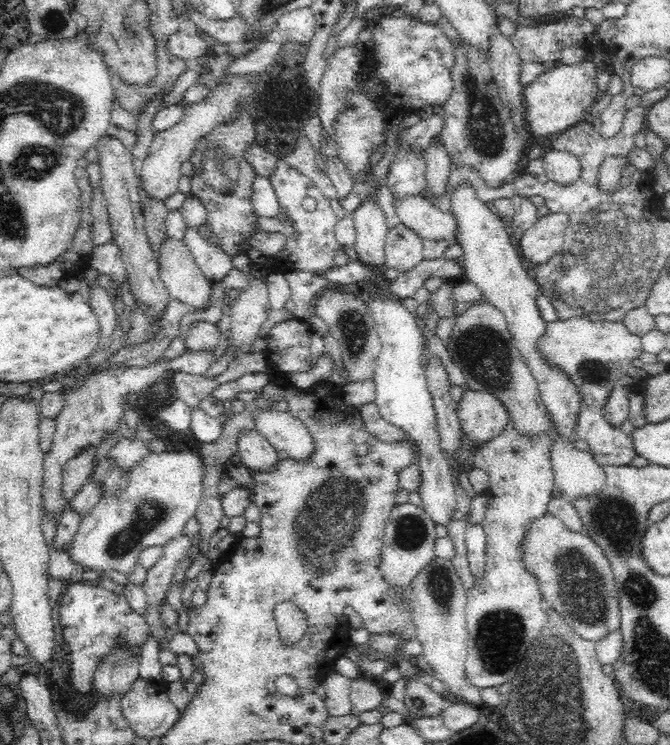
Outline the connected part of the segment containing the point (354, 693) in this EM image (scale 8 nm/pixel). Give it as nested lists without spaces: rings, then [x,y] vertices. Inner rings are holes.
[[[360,675],[352,680],[349,690],[352,713],[360,714],[366,710],[376,710],[385,698],[384,690],[374,677]]]

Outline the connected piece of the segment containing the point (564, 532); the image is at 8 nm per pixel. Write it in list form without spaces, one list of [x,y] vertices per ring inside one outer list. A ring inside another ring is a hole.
[[[546,513],[532,522],[519,553],[524,569],[538,579],[541,597],[550,604],[546,607],[558,610],[581,638],[596,643],[620,630],[615,575],[604,550],[590,536],[568,530],[558,516]]]

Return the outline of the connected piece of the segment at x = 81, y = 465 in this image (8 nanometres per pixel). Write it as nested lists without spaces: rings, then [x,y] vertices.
[[[90,445],[87,449],[76,453],[62,468],[62,490],[64,499],[67,501],[67,507],[69,507],[69,501],[77,494],[77,492],[86,484],[89,480],[90,474],[93,471],[92,460],[94,460],[94,454],[96,454],[96,447]]]

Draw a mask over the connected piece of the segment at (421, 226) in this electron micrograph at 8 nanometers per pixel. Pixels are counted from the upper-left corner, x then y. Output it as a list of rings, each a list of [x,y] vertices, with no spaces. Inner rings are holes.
[[[408,196],[408,198],[400,199],[393,202],[395,212],[398,218],[408,228],[411,228],[418,236],[426,240],[442,240],[450,241],[450,244],[457,242],[456,240],[456,217],[452,213],[447,213],[436,208],[428,199],[420,196]]]

